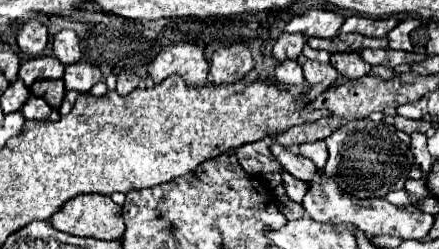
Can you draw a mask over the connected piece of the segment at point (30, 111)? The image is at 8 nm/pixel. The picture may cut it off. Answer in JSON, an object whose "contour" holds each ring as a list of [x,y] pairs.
{"contour":[[[31,96],[29,102],[25,102],[21,114],[25,116],[25,120],[59,120],[59,112],[47,106],[47,102],[37,96]]]}

